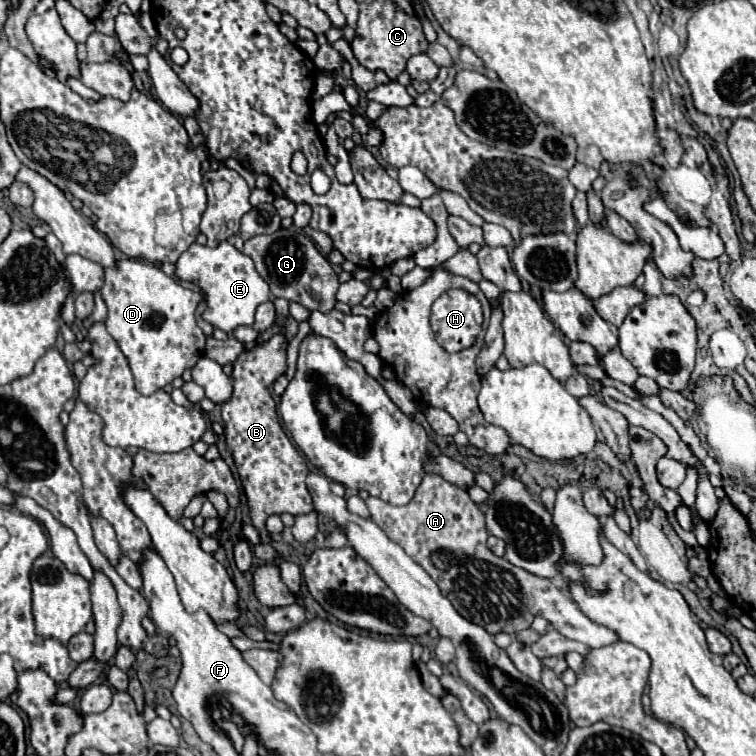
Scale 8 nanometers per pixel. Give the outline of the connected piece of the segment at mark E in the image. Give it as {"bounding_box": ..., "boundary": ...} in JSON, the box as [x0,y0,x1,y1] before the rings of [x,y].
{"bounding_box":[174,241,270,333],"boundary":[[[220,241],[218,247],[198,245],[192,243],[176,261],[174,275],[182,281],[196,283],[206,295],[208,295],[208,307],[202,313],[202,319],[214,325],[216,329],[222,329],[226,333],[232,333],[238,325],[252,325],[254,323],[254,309],[270,299],[270,291],[266,281],[256,273],[254,263],[250,257],[240,253],[234,245],[228,241]]]}

